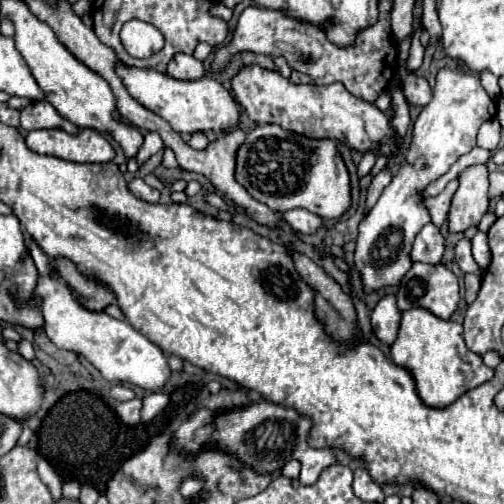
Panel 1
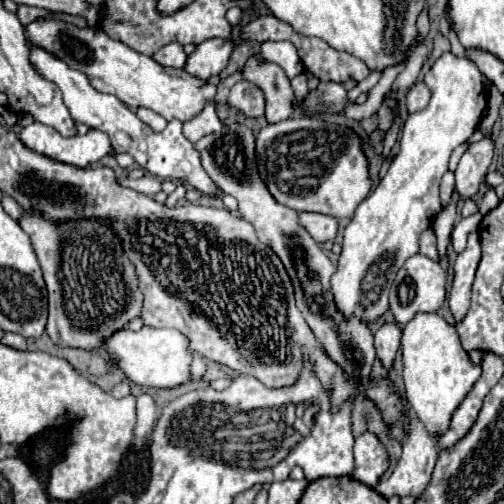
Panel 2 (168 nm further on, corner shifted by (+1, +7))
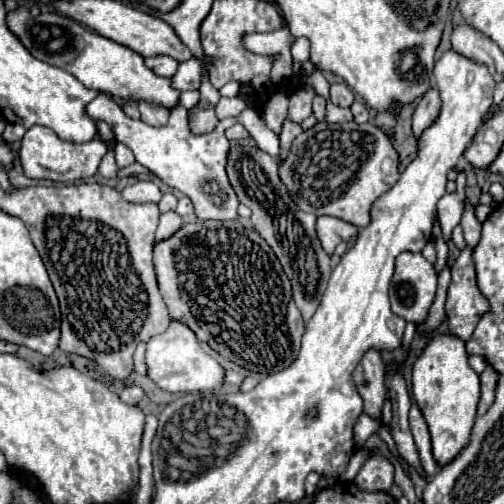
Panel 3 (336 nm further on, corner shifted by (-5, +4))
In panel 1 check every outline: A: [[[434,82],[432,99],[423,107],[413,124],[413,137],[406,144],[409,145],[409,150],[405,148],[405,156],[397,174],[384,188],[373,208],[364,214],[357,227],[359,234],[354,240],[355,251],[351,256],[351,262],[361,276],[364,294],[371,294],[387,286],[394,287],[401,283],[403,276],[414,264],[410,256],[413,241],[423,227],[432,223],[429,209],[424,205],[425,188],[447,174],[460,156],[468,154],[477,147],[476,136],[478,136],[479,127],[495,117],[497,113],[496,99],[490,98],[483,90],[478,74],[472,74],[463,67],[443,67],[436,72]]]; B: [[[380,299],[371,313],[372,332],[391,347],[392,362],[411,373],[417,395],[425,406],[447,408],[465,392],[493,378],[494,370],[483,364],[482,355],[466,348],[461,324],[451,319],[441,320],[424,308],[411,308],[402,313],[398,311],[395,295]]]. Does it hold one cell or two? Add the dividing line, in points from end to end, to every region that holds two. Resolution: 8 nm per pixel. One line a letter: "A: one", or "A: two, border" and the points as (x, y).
A: one
B: two, border (402, 313), (397, 335), (391, 346)

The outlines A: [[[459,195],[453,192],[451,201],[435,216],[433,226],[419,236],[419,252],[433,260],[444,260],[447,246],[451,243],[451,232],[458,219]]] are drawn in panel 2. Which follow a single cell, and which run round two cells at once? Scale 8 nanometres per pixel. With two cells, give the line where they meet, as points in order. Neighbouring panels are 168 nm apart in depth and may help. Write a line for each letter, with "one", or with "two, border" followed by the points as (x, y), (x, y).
A: two, border (433, 226), (436, 248), (440, 259)

